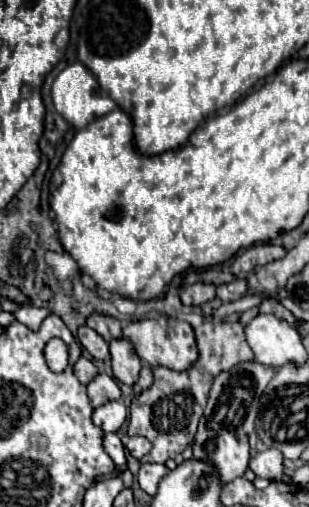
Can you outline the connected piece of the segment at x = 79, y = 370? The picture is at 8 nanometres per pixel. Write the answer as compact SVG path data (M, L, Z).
M80 358L76 364L74 364L74 374L76 378L82 382L82 384L88 384L90 380L94 380L94 376L98 374L98 368L88 360L88 358Z

